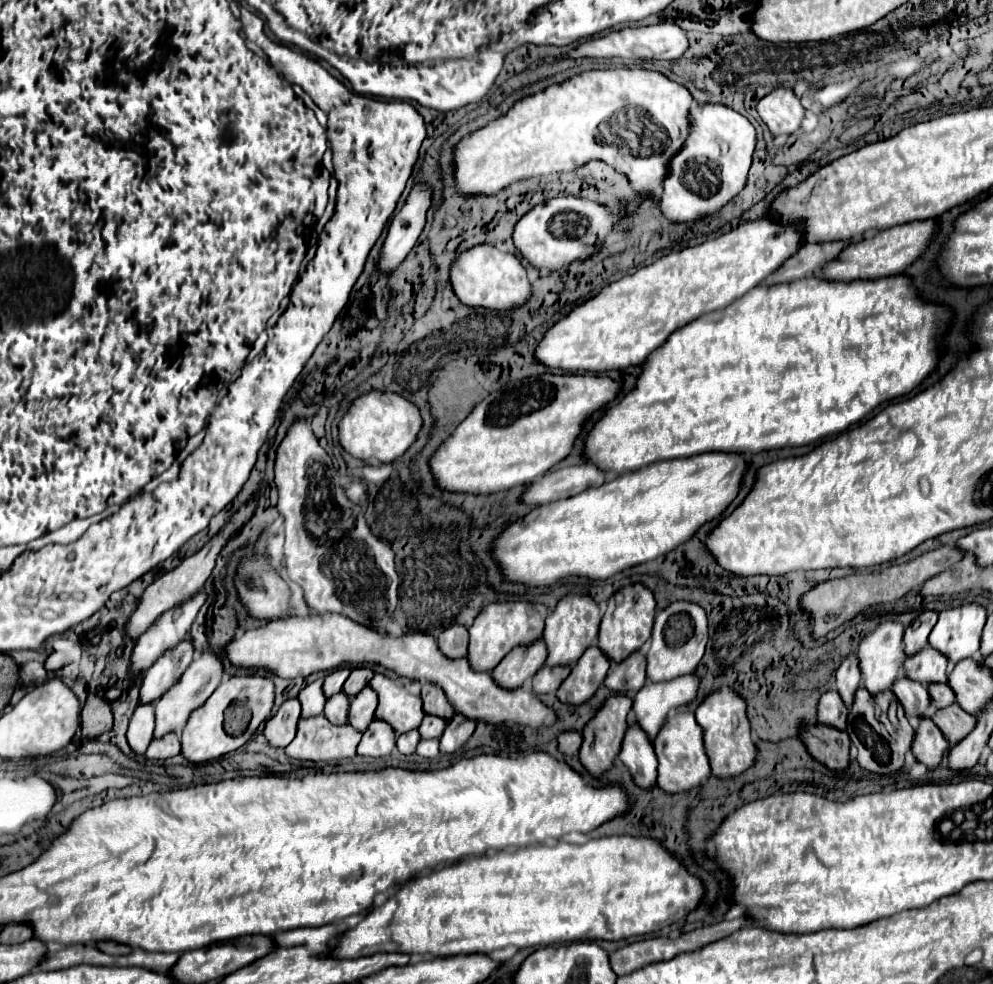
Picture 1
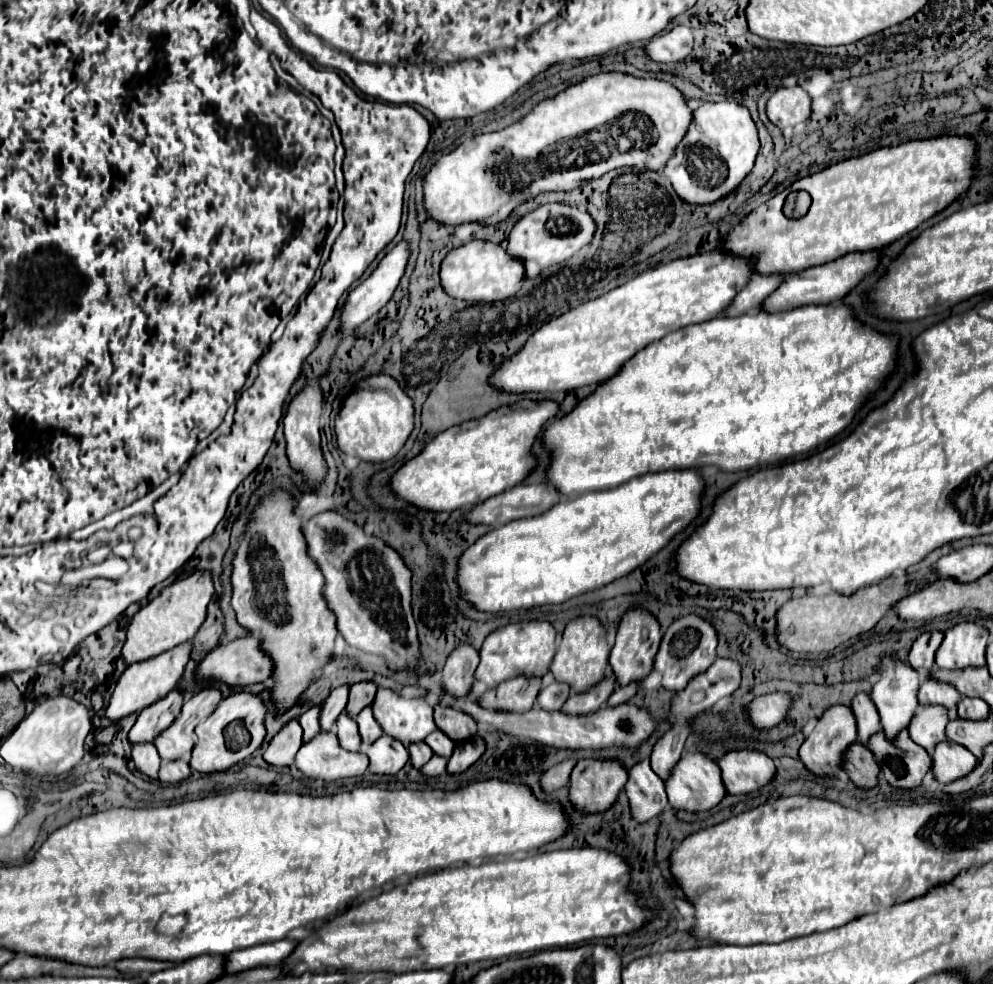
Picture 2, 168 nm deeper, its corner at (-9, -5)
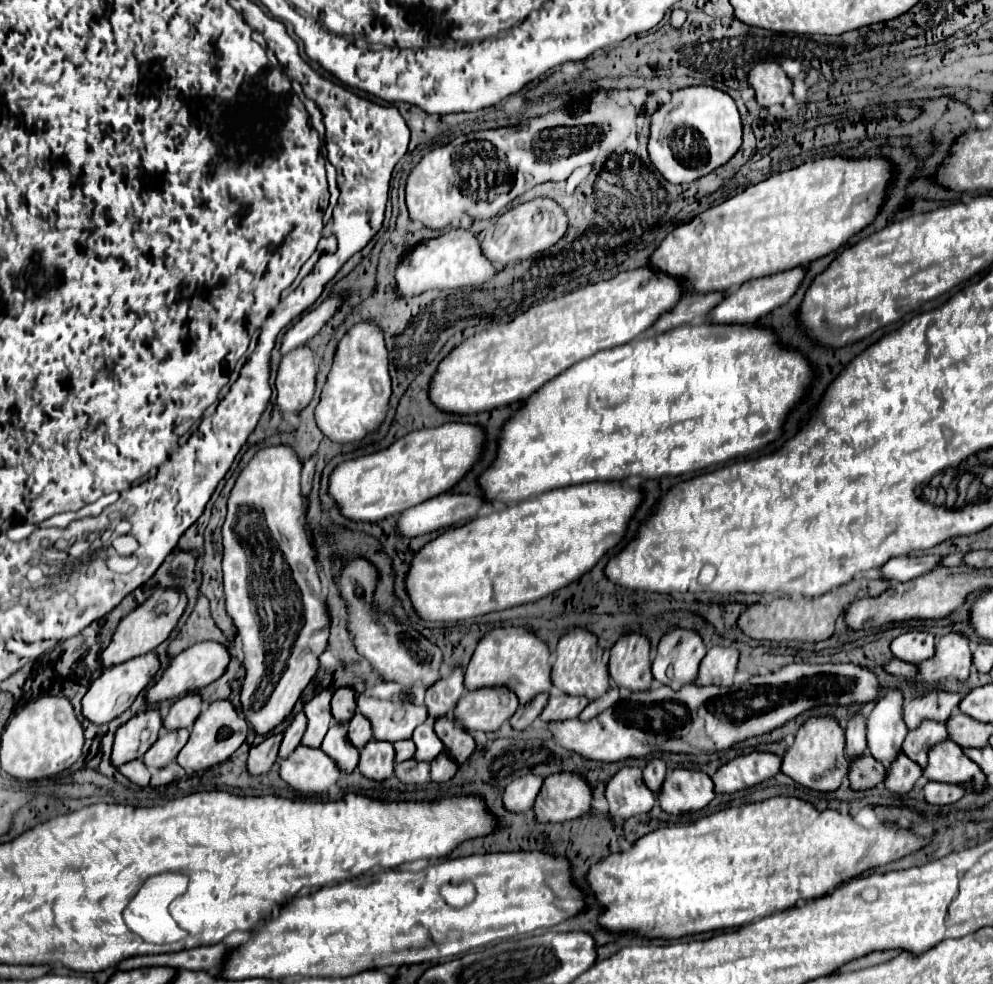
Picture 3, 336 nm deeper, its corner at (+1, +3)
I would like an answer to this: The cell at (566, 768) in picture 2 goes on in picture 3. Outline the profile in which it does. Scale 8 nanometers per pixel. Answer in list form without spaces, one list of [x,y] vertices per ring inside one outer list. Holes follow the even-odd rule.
[[[526,774],[518,780],[514,780],[512,784],[506,786],[504,790],[504,796],[502,796],[502,802],[504,802],[504,808],[508,812],[526,812],[534,806],[534,800],[538,796],[538,790],[542,786],[542,778],[540,776],[534,776],[534,774]]]

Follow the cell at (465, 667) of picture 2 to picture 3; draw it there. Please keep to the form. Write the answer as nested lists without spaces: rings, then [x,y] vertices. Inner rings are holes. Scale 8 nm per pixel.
[[[454,668],[452,674],[446,680],[436,682],[432,688],[426,690],[426,706],[428,706],[428,718],[434,722],[438,718],[448,718],[454,712],[454,706],[458,702],[458,698],[464,692],[464,684],[462,684],[464,672],[462,668]]]

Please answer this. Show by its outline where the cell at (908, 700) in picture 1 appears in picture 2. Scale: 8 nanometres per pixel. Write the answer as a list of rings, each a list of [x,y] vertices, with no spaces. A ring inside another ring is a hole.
[[[920,704],[916,708],[916,714],[912,716],[908,732],[910,732],[910,736],[916,744],[920,744],[922,748],[928,750],[928,754],[932,754],[934,746],[946,738],[944,728],[950,720],[948,714],[950,712],[944,710],[944,706],[924,706],[924,704]]]

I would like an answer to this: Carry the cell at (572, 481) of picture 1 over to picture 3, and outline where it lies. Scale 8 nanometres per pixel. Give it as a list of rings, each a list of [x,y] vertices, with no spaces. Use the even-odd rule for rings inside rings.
[[[438,494],[410,510],[404,510],[396,524],[396,534],[414,538],[462,524],[476,516],[480,502],[482,498],[472,494]]]

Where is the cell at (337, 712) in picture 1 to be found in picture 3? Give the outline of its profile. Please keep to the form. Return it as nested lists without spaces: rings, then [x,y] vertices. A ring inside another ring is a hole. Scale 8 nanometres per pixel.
[[[332,724],[320,750],[324,750],[324,754],[328,754],[330,758],[334,758],[336,766],[340,772],[344,774],[350,774],[354,772],[354,768],[358,766],[358,750],[354,750],[354,746],[348,742],[348,734],[346,734],[346,728],[340,726],[340,724]]]

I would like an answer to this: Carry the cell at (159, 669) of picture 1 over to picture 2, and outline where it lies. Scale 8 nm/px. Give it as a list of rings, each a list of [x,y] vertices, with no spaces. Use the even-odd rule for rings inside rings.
[[[174,688],[168,692],[168,696],[156,700],[154,706],[146,706],[144,712],[138,714],[138,720],[128,734],[130,742],[152,742],[164,728],[168,728],[176,720],[182,702],[182,690]]]

